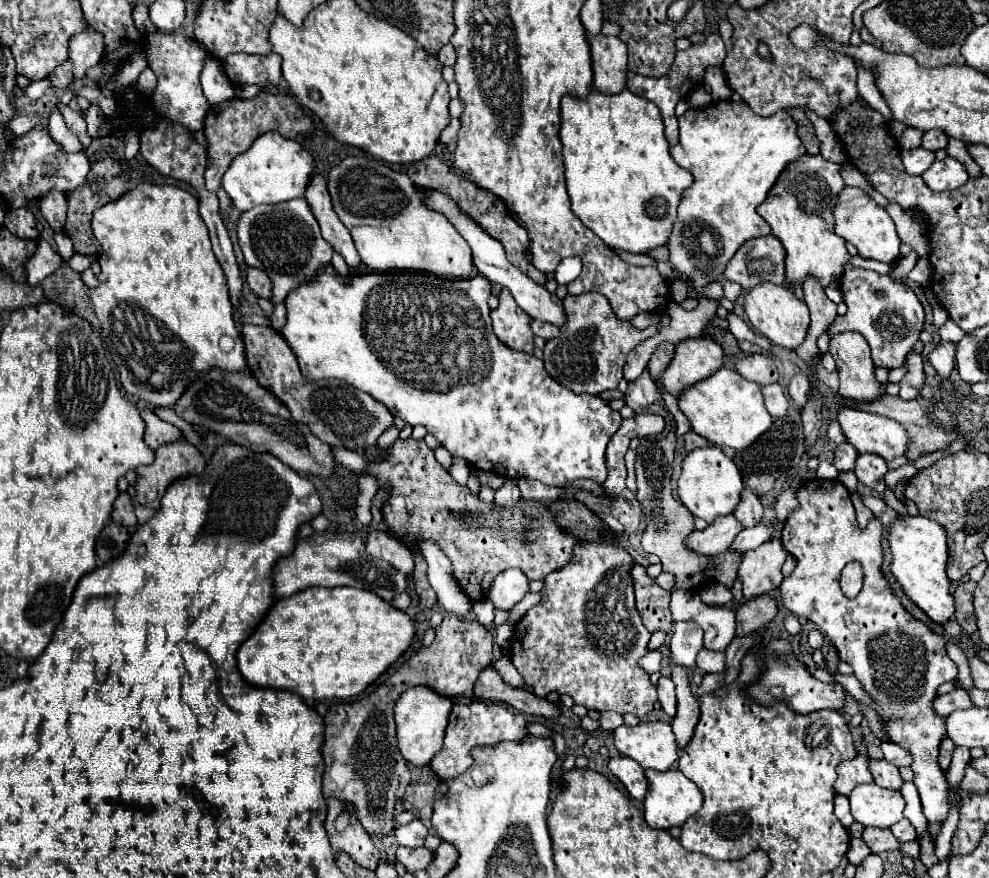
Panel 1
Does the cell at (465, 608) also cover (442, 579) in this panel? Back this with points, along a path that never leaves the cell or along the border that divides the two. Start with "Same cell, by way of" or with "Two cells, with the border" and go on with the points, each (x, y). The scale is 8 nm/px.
Same cell, by way of (449, 596)

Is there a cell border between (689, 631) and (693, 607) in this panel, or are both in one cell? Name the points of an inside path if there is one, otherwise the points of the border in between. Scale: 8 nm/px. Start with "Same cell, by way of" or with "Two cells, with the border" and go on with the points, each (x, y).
Two cells, with the border (675, 623), (684, 621), (695, 621), (696, 623), (698, 623), (698, 625), (700, 625), (704, 632), (704, 648)

